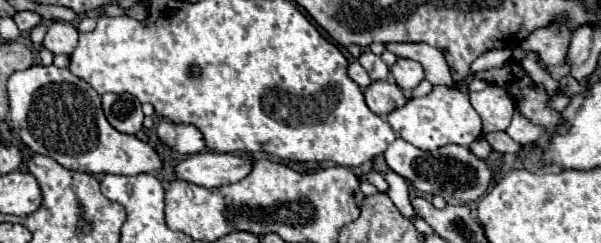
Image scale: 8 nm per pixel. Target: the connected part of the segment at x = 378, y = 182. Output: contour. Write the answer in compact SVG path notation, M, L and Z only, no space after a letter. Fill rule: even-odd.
M369 171L369 173L361 173L359 175L359 179L363 179L363 181L369 181L371 185L375 185L381 193L387 193L387 183L385 183L385 179L379 175L379 173L375 173L375 171Z

